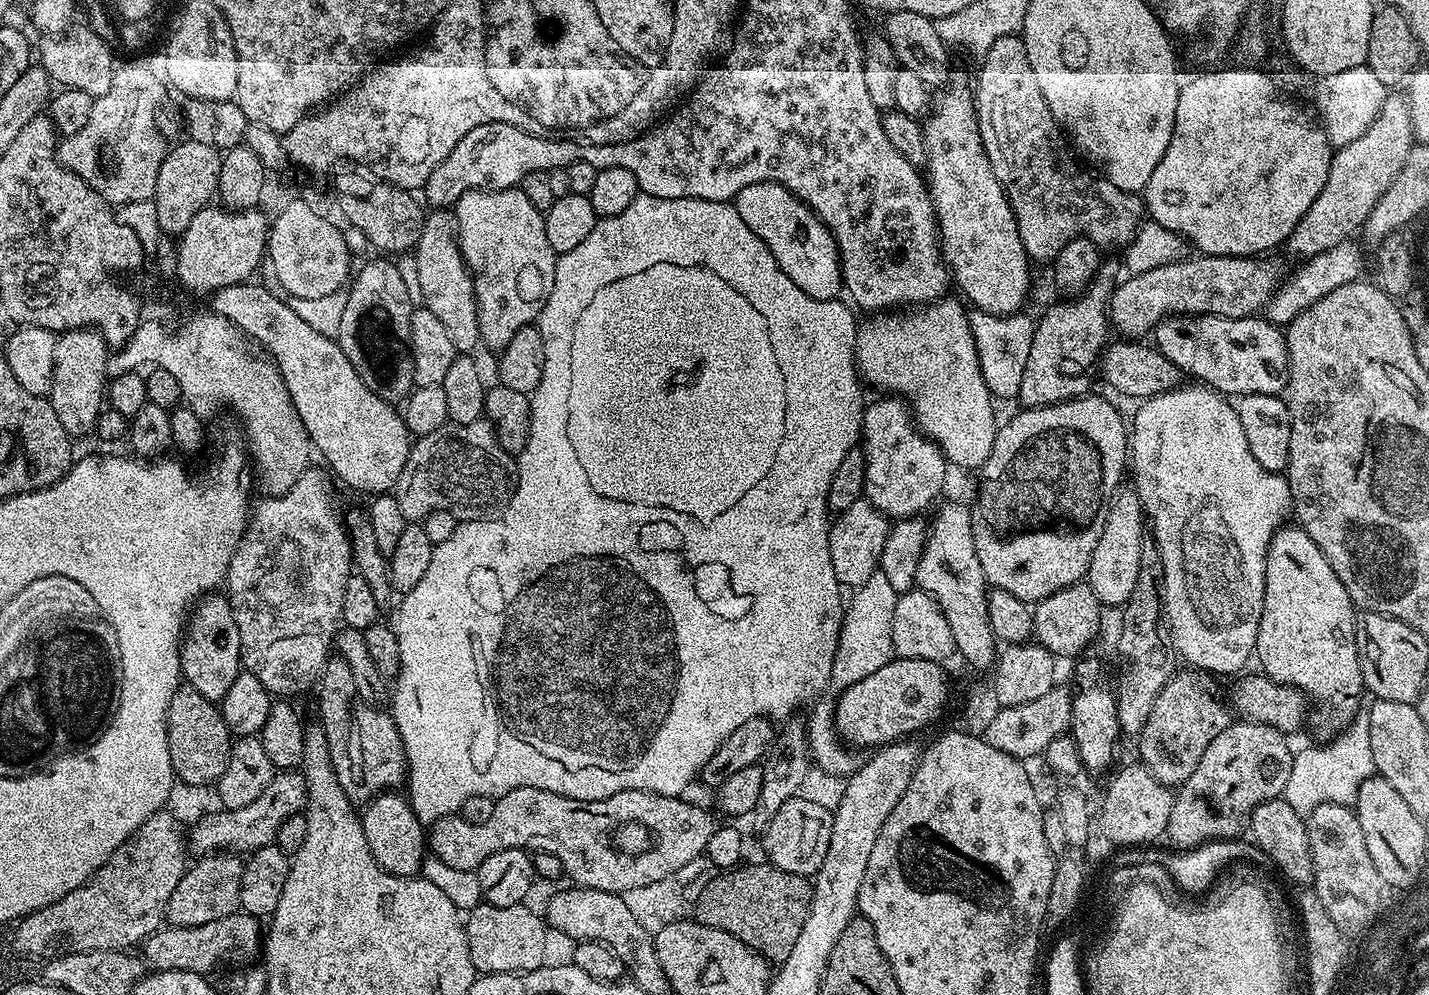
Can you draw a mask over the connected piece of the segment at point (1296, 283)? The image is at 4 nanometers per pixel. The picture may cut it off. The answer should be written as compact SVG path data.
M1355 239L1338 242L1330 250L1326 250L1317 256L1307 257L1303 261L1304 268L1300 268L1292 277L1285 279L1276 289L1266 305L1266 319L1277 326L1287 326L1302 310L1314 306L1318 298L1326 298L1330 290L1338 290L1338 286L1346 286L1350 282L1361 279L1364 268L1364 260L1359 256L1361 245Z

